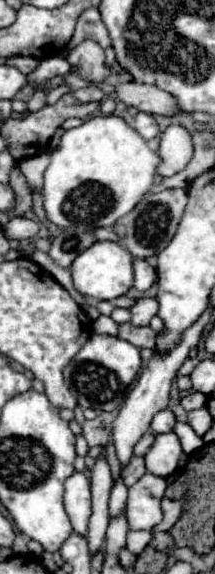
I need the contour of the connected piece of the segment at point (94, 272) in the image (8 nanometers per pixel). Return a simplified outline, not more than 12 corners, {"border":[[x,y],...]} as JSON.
{"border":[[95,241],[71,265],[75,289],[115,299],[133,285],[133,257]]}

